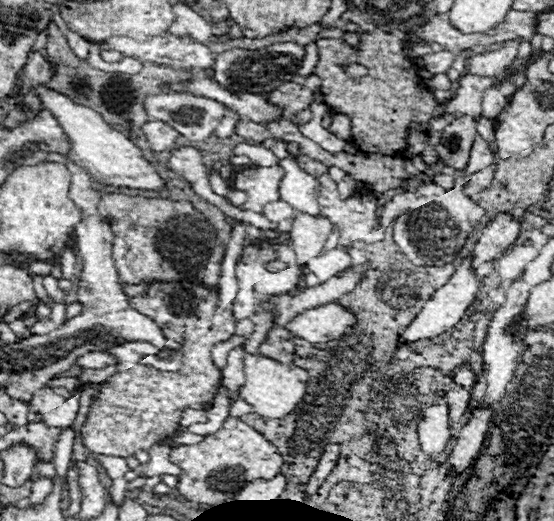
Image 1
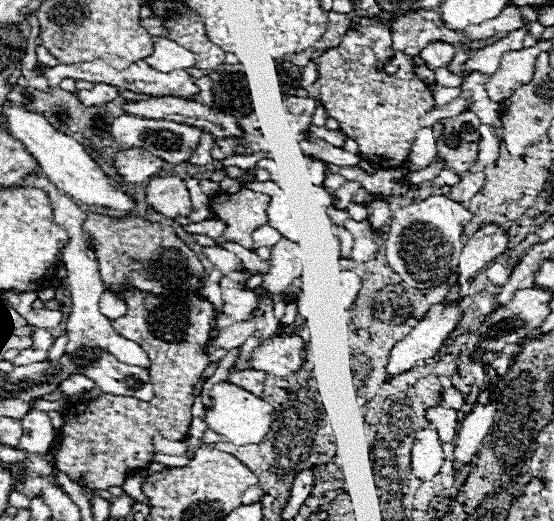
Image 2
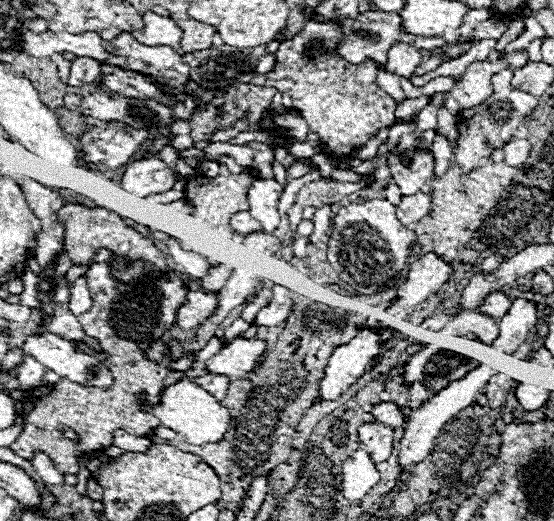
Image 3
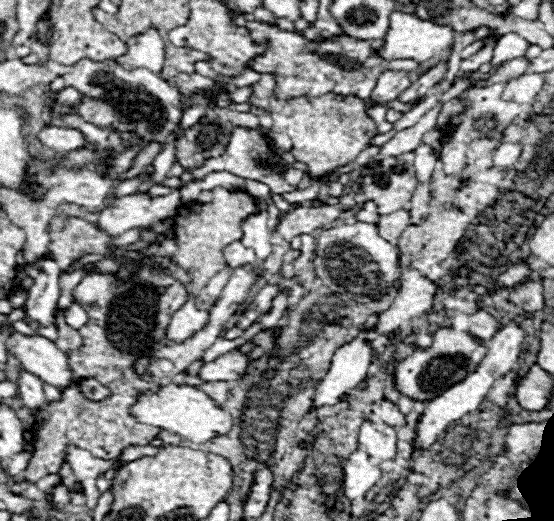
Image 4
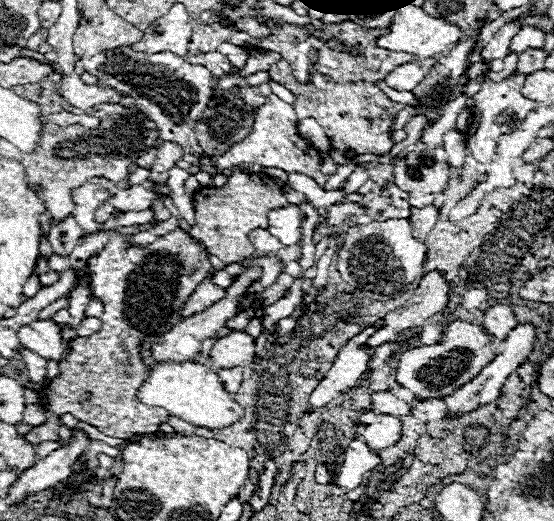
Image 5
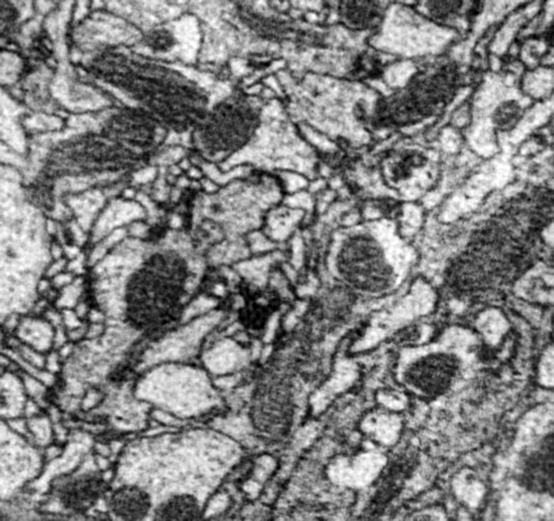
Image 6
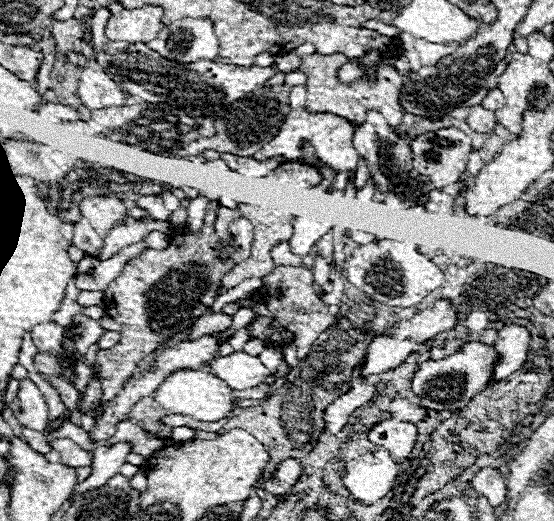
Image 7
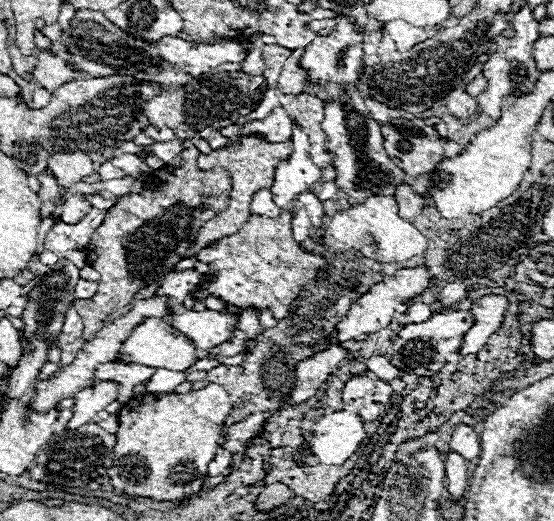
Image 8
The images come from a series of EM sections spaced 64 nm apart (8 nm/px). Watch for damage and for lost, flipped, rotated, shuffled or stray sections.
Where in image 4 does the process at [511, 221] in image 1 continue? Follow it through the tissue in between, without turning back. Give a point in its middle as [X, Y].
[417, 292]

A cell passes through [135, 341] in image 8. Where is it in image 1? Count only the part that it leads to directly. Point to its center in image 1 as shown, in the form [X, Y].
[274, 389]

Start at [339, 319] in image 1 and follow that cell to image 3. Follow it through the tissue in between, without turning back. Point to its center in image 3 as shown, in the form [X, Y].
[242, 358]

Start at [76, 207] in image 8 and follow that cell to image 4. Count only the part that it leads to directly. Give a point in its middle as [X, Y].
[128, 212]

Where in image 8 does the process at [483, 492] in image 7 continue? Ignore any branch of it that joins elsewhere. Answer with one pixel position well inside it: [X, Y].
[464, 440]

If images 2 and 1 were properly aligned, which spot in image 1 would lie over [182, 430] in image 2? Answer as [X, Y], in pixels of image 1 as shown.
[207, 398]

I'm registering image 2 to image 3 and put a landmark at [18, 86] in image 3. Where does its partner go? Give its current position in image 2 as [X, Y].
[32, 115]

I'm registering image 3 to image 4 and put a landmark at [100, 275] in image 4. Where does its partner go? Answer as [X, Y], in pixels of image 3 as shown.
[108, 261]

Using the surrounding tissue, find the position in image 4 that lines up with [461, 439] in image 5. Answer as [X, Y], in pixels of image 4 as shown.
[443, 447]

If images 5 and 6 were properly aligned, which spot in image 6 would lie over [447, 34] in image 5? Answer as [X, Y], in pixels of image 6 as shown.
[447, 33]

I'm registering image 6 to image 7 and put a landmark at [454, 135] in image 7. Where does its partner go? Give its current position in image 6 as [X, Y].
[421, 151]

